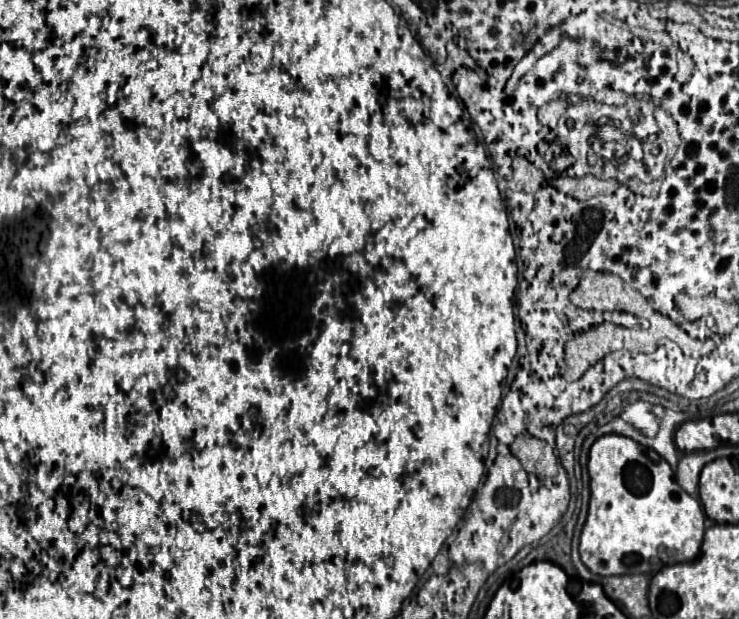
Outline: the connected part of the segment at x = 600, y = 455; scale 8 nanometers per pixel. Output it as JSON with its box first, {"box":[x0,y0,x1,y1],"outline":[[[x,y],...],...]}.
{"box":[579,435,705,577],"outline":[[[603,435],[589,449],[589,513],[579,539],[579,553],[585,567],[595,575],[629,575],[641,573],[651,577],[665,565],[691,561],[699,555],[703,533],[705,533],[705,513],[697,499],[687,495],[673,477],[673,471],[665,459],[661,459],[649,447],[641,447],[623,435]]]}

